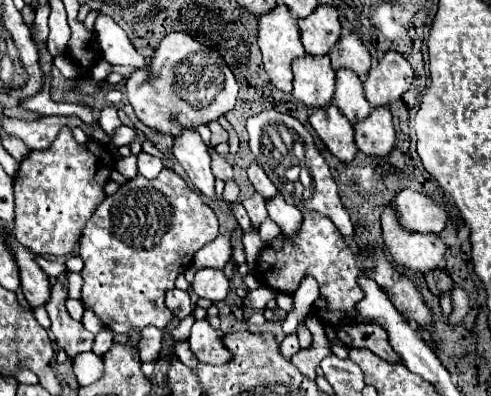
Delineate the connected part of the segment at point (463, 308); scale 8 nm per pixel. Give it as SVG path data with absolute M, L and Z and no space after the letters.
M454 285L450 291L450 297L454 301L454 313L450 315L450 323L458 325L462 317L468 313L468 291L464 291L460 285Z

